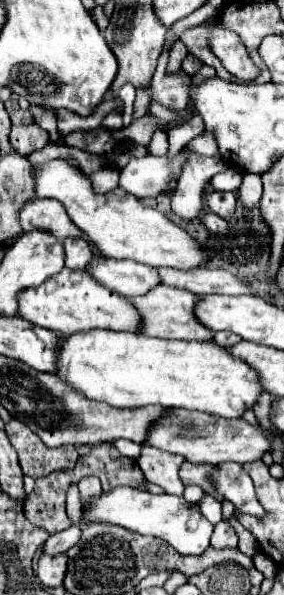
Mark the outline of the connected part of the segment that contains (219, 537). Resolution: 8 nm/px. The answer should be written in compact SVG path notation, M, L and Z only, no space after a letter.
M220 520L214 526L214 534L212 534L212 542L214 548L236 548L238 546L238 536L236 530L232 526L228 526L224 520Z

